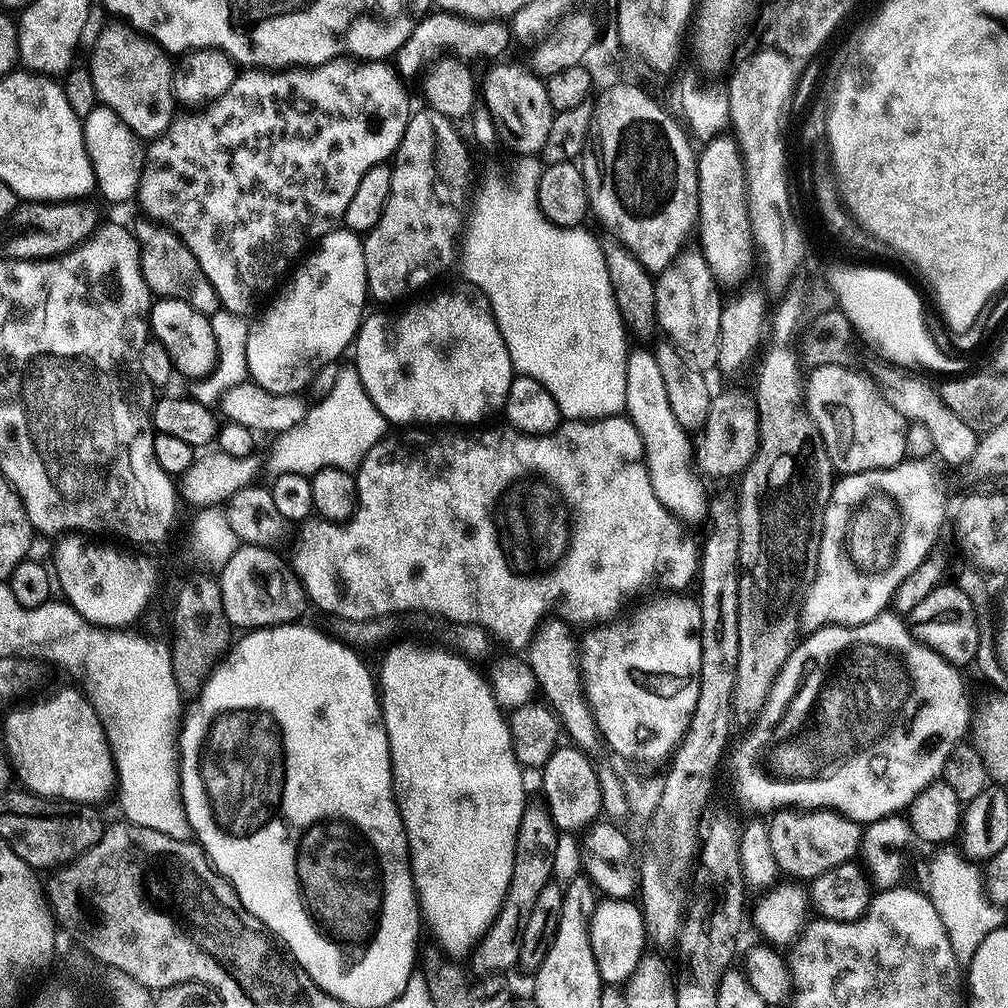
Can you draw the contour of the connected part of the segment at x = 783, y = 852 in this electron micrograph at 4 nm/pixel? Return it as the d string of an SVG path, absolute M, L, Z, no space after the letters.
M776 810L768 820L770 846L774 850L774 862L778 862L785 877L800 882L810 882L834 866L855 861L860 851L861 825L831 810Z

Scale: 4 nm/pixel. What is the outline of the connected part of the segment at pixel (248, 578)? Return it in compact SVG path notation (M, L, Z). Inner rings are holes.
M240 544L228 561L222 564L218 572L220 589L222 590L222 606L228 623L236 630L251 630L254 628L272 628L275 624L291 624L299 621L306 608L304 588L289 563L284 561L271 547L263 544Z

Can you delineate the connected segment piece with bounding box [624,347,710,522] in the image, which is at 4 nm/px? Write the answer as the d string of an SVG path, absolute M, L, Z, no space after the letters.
M629 349L626 366L625 413L639 430L644 444L644 461L650 474L651 488L658 500L677 517L685 521L707 519L709 493L693 470L694 448L687 429L683 428L670 410L666 385L663 383L655 353L650 349Z

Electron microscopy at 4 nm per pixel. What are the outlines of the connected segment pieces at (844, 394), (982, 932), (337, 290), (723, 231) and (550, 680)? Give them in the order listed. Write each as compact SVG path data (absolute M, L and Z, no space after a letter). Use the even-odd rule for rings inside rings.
M818 366L811 369L806 376L808 413L814 426L818 426L818 434L822 434L822 442L826 446L826 454L830 454L833 469L845 476L889 468L899 464L904 456L905 418L890 406L875 379L867 380L862 373L856 371L855 367Z
M944 846L932 856L928 869L924 872L923 891L934 902L934 910L938 910L938 918L942 918L942 926L946 926L946 938L950 938L950 946L954 950L954 958L961 966L972 963L978 946L982 946L982 938L994 930L1005 927L1005 905L995 904L984 889L984 874L977 861L968 859L963 852L952 846Z
M337 226L332 232L326 233L319 240L318 247L312 251L307 253L303 262L295 265L291 273L292 281L290 276L287 283L275 293L276 301L259 313L260 321L257 324L253 323L248 330L246 338L248 375L251 383L257 384L270 394L303 393L304 387L307 384L309 387L315 381L316 372L323 364L339 361L341 359L339 356L347 348L349 351L353 347L356 334L360 330L361 319L366 312L364 303L369 303L370 300L366 282L366 254L361 233Z
M721 134L707 141L699 149L698 170L698 251L704 256L717 281L736 280L752 262L754 241L748 209L748 179L744 169L744 155L735 135Z
M551 619L541 625L539 631L536 632L535 638L532 643L529 644L526 657L527 663L534 673L536 678L537 687L539 691L543 692L546 696L545 701L552 711L560 719L561 729L568 736L573 747L576 747L581 752L594 756L595 753L601 748L603 749L603 736L598 730L597 722L594 720L592 707L589 705L588 699L584 692L583 674L580 670L580 655L579 655L579 643L574 640L572 636L573 629L565 624L563 620Z

